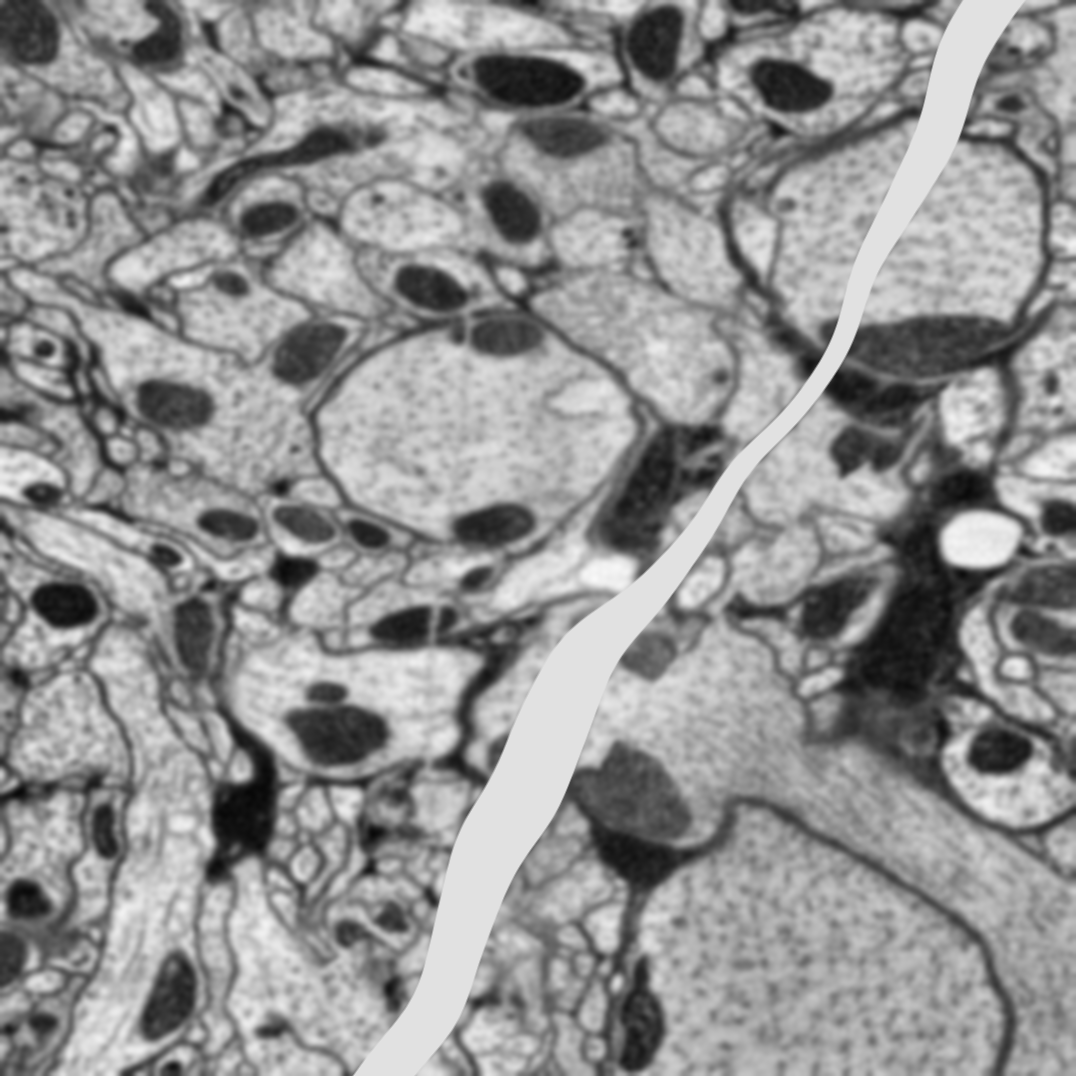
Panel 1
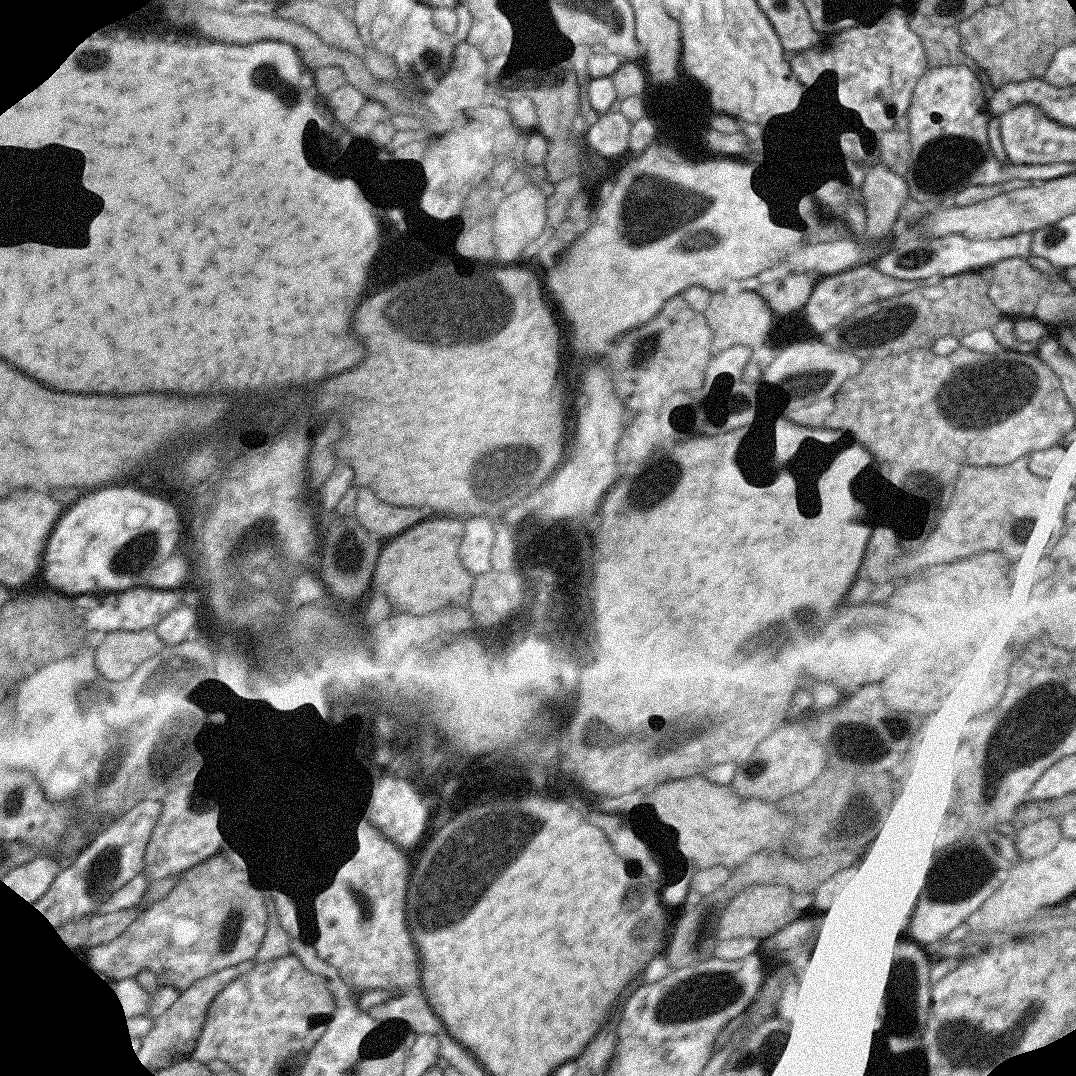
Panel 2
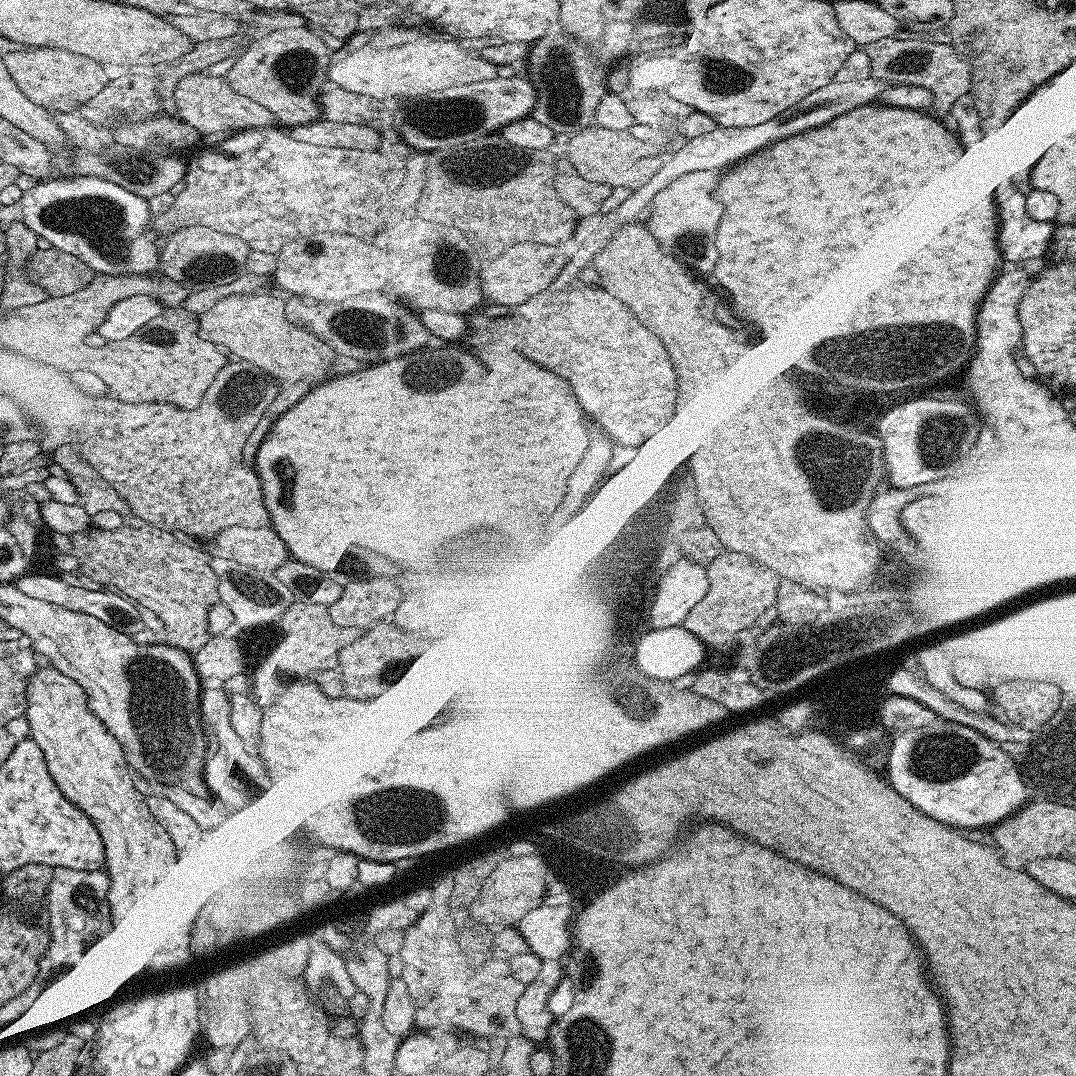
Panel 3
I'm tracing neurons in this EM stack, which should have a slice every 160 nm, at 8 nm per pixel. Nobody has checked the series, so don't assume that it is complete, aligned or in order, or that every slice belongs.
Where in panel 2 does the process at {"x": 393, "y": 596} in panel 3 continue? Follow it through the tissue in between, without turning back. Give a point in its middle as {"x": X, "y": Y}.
{"x": 728, "y": 365}

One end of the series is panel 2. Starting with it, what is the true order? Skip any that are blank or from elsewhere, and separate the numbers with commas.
2, 1, 3

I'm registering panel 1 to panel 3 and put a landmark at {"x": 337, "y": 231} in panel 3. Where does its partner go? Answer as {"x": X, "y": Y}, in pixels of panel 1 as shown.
{"x": 411, "y": 186}

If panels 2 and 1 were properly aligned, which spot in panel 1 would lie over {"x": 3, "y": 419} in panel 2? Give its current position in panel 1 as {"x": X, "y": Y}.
{"x": 1040, "y": 954}

